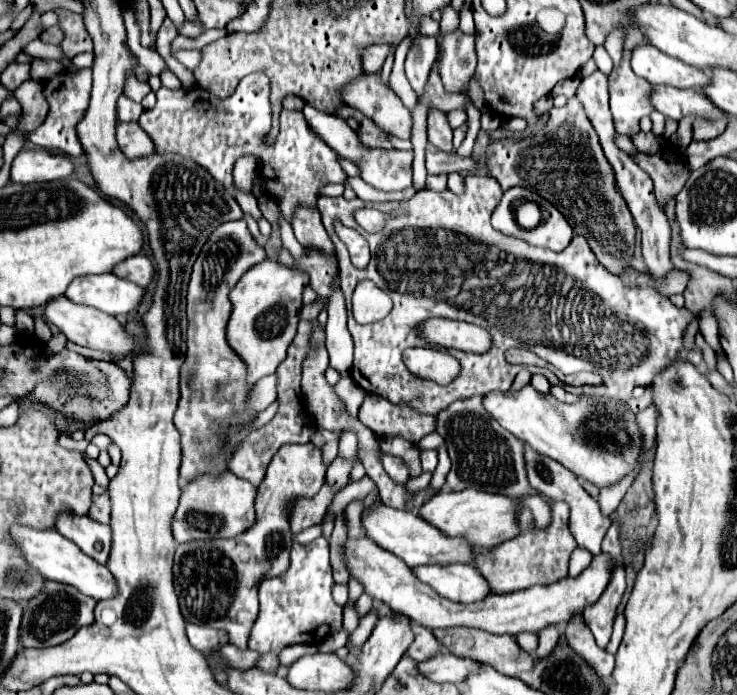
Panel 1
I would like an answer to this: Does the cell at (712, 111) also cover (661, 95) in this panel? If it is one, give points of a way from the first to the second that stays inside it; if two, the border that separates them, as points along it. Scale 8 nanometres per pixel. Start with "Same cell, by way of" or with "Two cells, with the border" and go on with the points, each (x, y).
Same cell, by way of (687, 101)

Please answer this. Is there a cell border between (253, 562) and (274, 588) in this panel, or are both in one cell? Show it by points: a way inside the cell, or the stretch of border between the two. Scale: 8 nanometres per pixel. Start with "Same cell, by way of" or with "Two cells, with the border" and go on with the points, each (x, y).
Two cells, with the border (249, 649), (248, 640), (250, 632), (259, 614), (260, 584), (265, 579), (269, 579), (269, 577), (275, 578), (288, 570), (293, 541)

